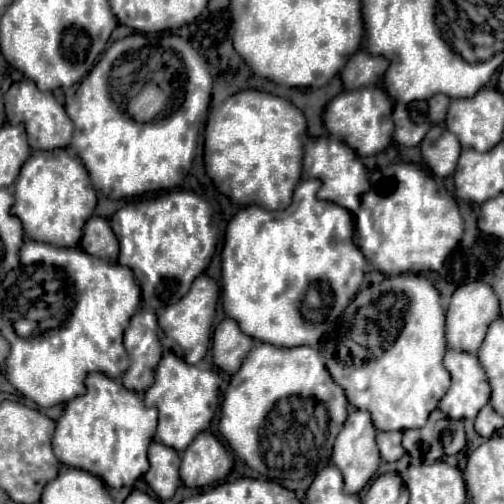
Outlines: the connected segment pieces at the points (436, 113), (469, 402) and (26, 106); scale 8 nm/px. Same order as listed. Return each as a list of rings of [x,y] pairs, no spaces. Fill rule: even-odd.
[[[436,94],[434,98],[430,98],[428,100],[428,118],[432,122],[444,122],[448,104],[450,104],[450,98],[446,98],[446,94]]]
[[[448,350],[444,368],[452,376],[452,384],[440,402],[440,410],[452,418],[476,418],[482,406],[490,400],[490,384],[476,354]]]
[[[20,80],[10,86],[10,90],[4,96],[6,104],[6,116],[12,126],[18,122],[24,122],[28,138],[30,138],[30,148],[32,150],[52,150],[52,148],[64,148],[68,146],[72,138],[72,122],[66,116],[66,110],[62,104],[56,102],[52,92],[40,92],[34,82],[30,80]]]

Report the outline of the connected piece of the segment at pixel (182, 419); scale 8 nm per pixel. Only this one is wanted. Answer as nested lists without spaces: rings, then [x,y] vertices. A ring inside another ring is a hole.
[[[166,352],[156,368],[156,382],[144,394],[144,404],[158,410],[156,440],[178,452],[186,450],[194,436],[210,426],[210,420],[220,406],[220,376],[214,367],[202,369],[202,365],[203,362],[188,364],[174,352]]]

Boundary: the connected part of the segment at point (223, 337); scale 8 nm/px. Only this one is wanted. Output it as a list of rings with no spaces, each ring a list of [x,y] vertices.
[[[226,318],[216,326],[212,336],[214,364],[224,372],[234,374],[242,366],[242,360],[252,350],[252,346],[254,340],[246,338],[232,318]]]

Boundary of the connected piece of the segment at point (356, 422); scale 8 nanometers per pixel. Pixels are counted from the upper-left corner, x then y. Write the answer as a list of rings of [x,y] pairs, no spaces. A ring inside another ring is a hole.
[[[350,410],[348,418],[344,422],[344,428],[340,430],[338,438],[334,440],[334,448],[332,448],[332,464],[342,472],[344,476],[344,490],[346,494],[358,494],[366,482],[374,476],[374,472],[378,470],[380,464],[380,454],[378,454],[378,446],[374,442],[376,436],[376,428],[372,426],[370,414],[364,410]]]

